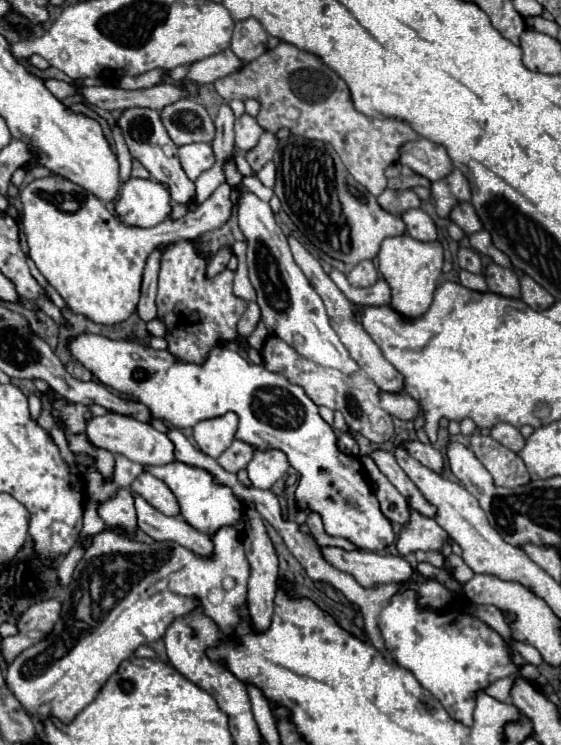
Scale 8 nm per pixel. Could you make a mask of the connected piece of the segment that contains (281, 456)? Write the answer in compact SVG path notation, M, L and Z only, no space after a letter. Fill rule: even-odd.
M256 450L248 464L248 476L256 488L268 490L290 468L290 462L282 450Z

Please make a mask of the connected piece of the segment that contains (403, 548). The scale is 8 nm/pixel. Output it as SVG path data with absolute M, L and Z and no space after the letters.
M410 510L410 520L396 538L396 550L400 556L408 556L418 550L440 552L444 542L452 544L452 538L436 524L434 518L422 516L418 510Z

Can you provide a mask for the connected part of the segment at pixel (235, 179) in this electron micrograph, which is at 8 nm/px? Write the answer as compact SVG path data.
M234 154L224 162L222 168L224 168L224 176L230 188L238 192L238 200L236 200L238 226L248 244L246 258L248 258L250 282L256 290L256 296L258 296L256 302L260 306L266 328L278 338L282 338L286 344L290 344L304 358L324 368L336 368L344 378L354 378L360 368L350 358L348 350L344 348L338 334L334 332L328 320L328 314L324 310L322 298L316 294L316 290L310 286L310 282L302 274L302 270L292 260L288 240L282 228L276 224L270 206L242 186L242 174L238 172L234 164Z

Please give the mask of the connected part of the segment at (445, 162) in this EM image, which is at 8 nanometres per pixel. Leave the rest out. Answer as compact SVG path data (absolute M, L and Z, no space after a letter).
M426 138L404 144L400 150L398 162L410 166L416 174L426 176L432 182L448 176L454 170L446 148L440 144L434 144Z

